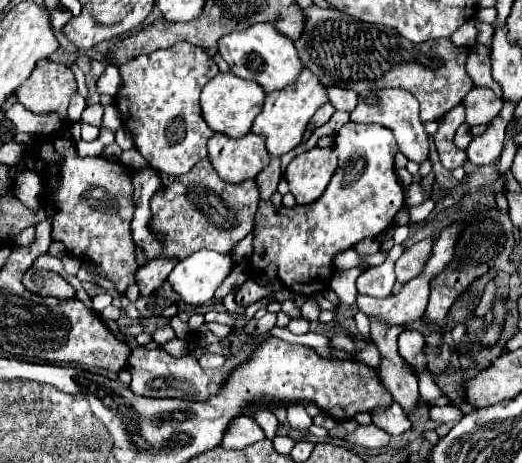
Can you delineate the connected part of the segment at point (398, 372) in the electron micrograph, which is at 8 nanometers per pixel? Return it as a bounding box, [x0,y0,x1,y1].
[372,325,420,411]

